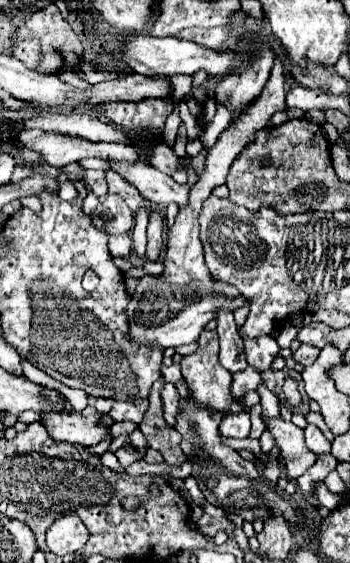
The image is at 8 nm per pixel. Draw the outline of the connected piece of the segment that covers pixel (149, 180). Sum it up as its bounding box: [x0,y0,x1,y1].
[106,158,190,206]

